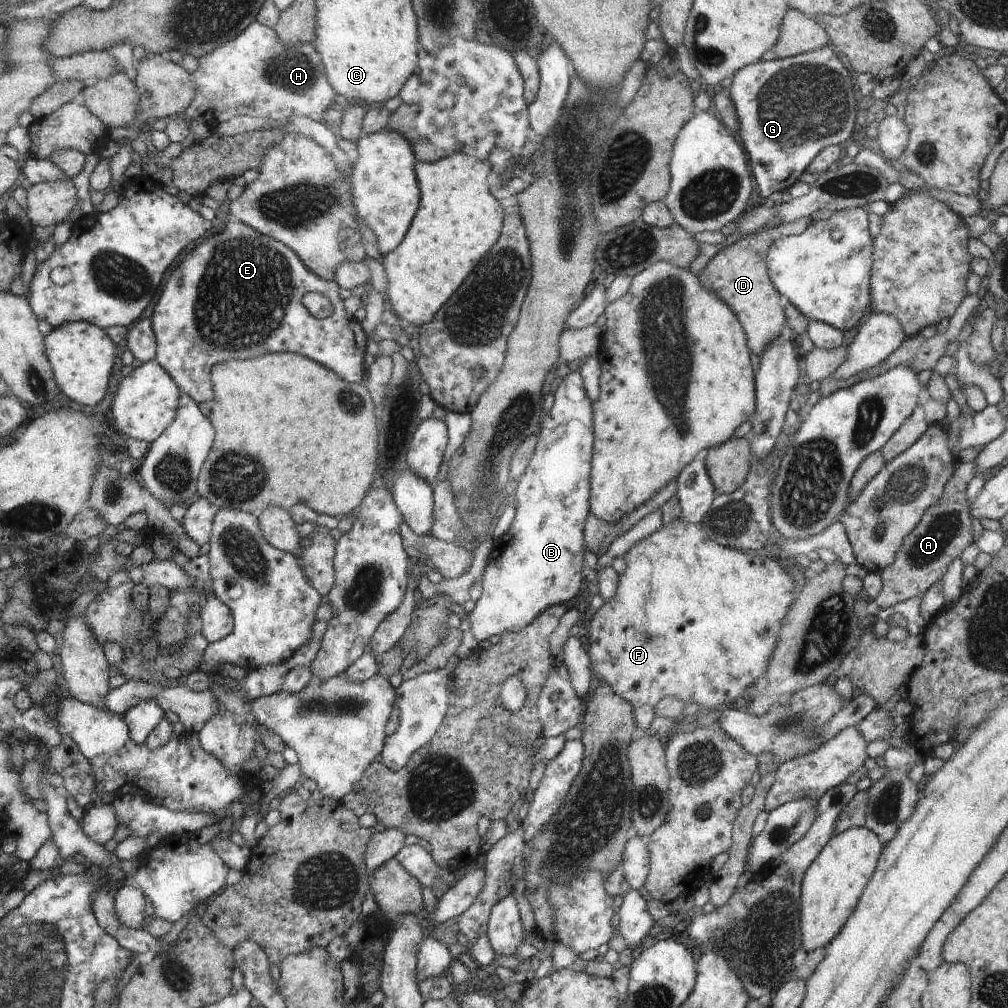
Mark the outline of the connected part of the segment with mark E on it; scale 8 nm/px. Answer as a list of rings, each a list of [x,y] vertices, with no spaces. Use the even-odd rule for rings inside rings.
[[[234,219],[226,224],[220,234],[214,234],[192,248],[180,265],[172,270],[154,307],[151,322],[157,343],[155,360],[176,382],[180,391],[198,404],[214,400],[211,372],[215,365],[257,358],[264,354],[294,352],[326,366],[346,382],[364,383],[367,337],[361,324],[346,312],[339,285],[335,280],[324,280],[314,274],[282,242]],[[309,292],[323,294],[330,300],[334,307],[331,316],[317,320],[308,313],[301,300]]]

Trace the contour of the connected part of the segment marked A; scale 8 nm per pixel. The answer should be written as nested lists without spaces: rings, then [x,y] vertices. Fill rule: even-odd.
[[[975,459],[958,463],[940,500],[924,512],[916,528],[904,538],[894,563],[879,573],[882,577],[882,591],[874,601],[880,610],[923,596],[944,577],[950,564],[960,558],[964,549],[973,542],[973,518],[970,518],[970,501],[965,496],[973,477],[976,477]]]

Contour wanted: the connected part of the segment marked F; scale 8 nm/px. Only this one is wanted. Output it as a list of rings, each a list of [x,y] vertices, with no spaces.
[[[683,517],[674,520],[672,524],[662,524],[662,528],[636,542],[622,558],[626,562],[626,569],[619,575],[614,598],[606,600],[594,613],[592,622],[590,622],[590,631],[582,635],[586,645],[586,654],[590,658],[590,674],[594,681],[606,682],[612,688],[612,692],[620,696],[622,700],[626,700],[632,708],[642,706],[653,708],[662,698],[676,696],[686,706],[700,704],[700,708],[706,712],[714,710],[719,704],[737,704],[744,699],[753,683],[766,673],[768,660],[771,661],[774,648],[780,640],[778,630],[782,628],[784,616],[796,598],[794,580],[798,578],[796,582],[800,582],[800,575],[792,576],[792,572],[788,569],[784,572],[784,569],[770,558],[750,556],[746,552],[743,554],[740,550],[721,546],[706,536],[700,524],[690,524]]]

